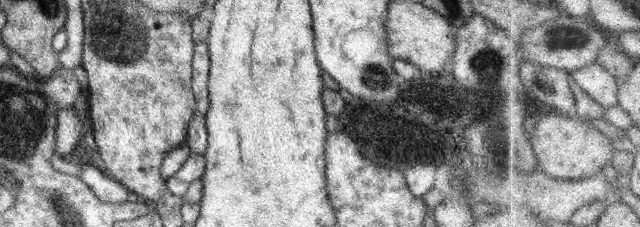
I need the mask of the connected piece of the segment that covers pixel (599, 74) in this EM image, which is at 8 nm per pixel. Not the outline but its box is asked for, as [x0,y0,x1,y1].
[571,63,620,108]

